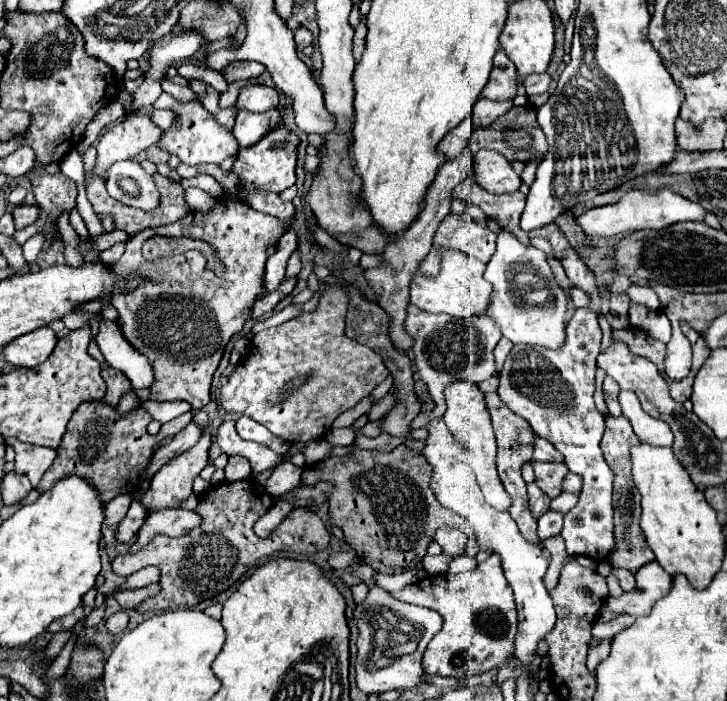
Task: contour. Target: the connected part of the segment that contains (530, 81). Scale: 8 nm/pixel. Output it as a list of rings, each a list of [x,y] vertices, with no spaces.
[[[542,73],[542,75],[532,75],[532,77],[526,77],[526,79],[524,79],[526,95],[528,95],[528,97],[534,97],[534,95],[542,95],[542,93],[548,93],[550,81],[552,81],[552,77],[550,77],[548,73]]]

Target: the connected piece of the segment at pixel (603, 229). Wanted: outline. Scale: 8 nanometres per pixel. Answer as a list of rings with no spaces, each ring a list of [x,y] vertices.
[[[660,189],[656,193],[648,191],[628,191],[618,203],[588,209],[584,215],[578,217],[578,225],[584,233],[588,235],[600,235],[600,237],[612,237],[618,233],[632,233],[640,229],[664,229],[674,223],[682,221],[704,221],[706,209],[694,201],[688,201],[686,197],[670,191],[670,189]]]

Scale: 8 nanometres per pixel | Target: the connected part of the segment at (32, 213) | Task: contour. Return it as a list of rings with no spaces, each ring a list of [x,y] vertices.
[[[23,203],[12,211],[12,215],[14,215],[14,227],[24,229],[24,227],[28,227],[28,225],[32,225],[36,221],[38,206]]]

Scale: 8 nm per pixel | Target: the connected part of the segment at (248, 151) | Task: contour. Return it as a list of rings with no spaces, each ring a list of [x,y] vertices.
[[[278,125],[276,129],[268,131],[260,141],[256,141],[252,147],[238,149],[236,161],[232,171],[240,175],[240,181],[246,181],[248,187],[258,187],[264,191],[282,193],[290,185],[296,183],[296,161],[298,161],[298,147],[300,137],[288,129],[286,125]]]

